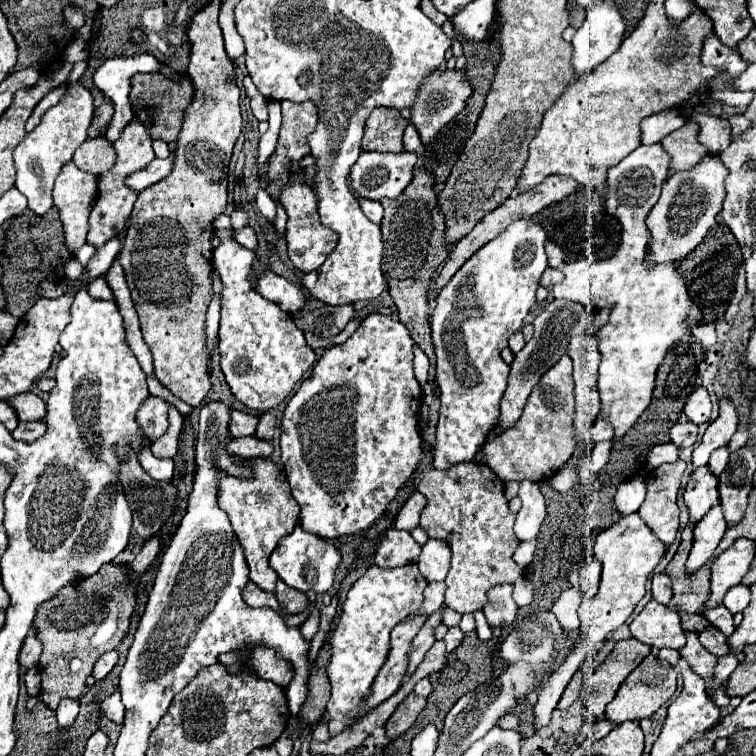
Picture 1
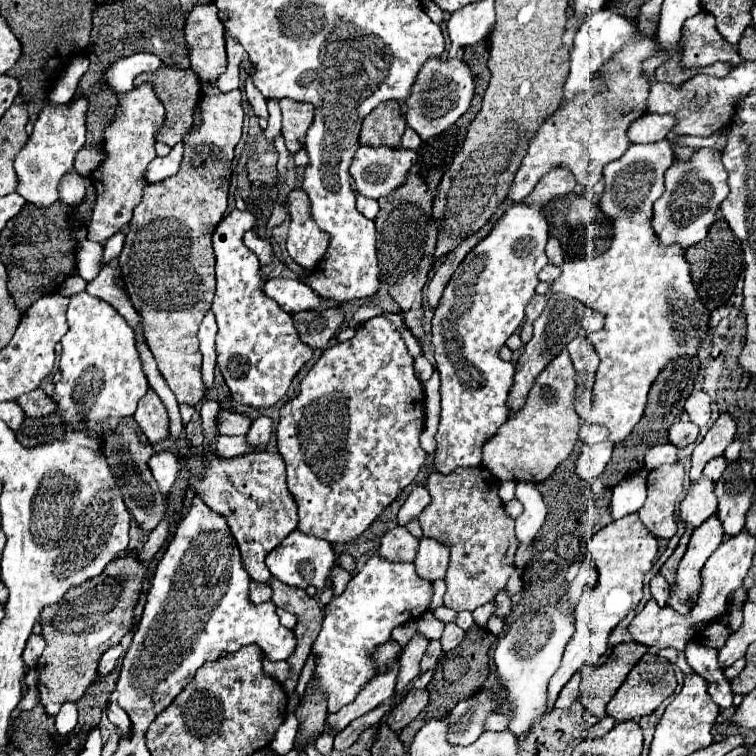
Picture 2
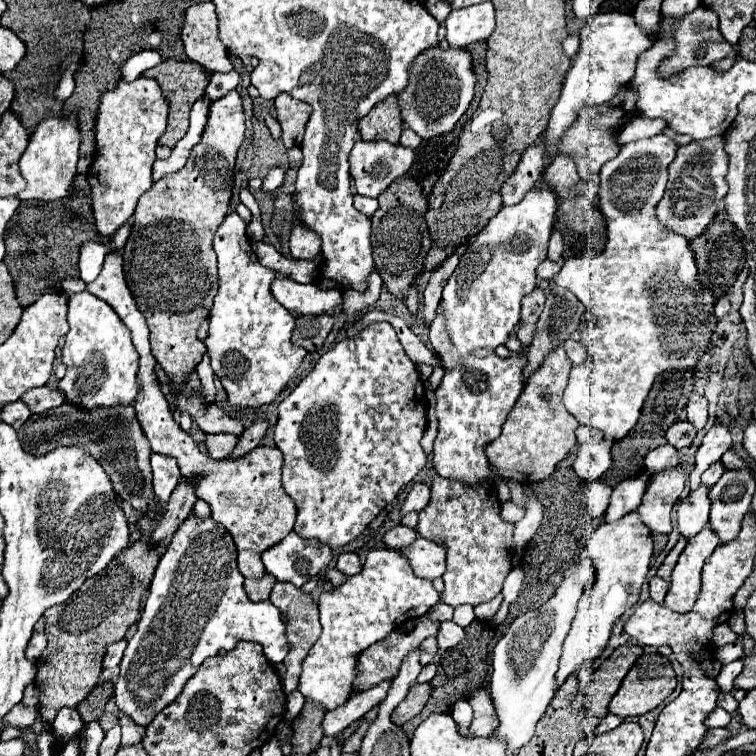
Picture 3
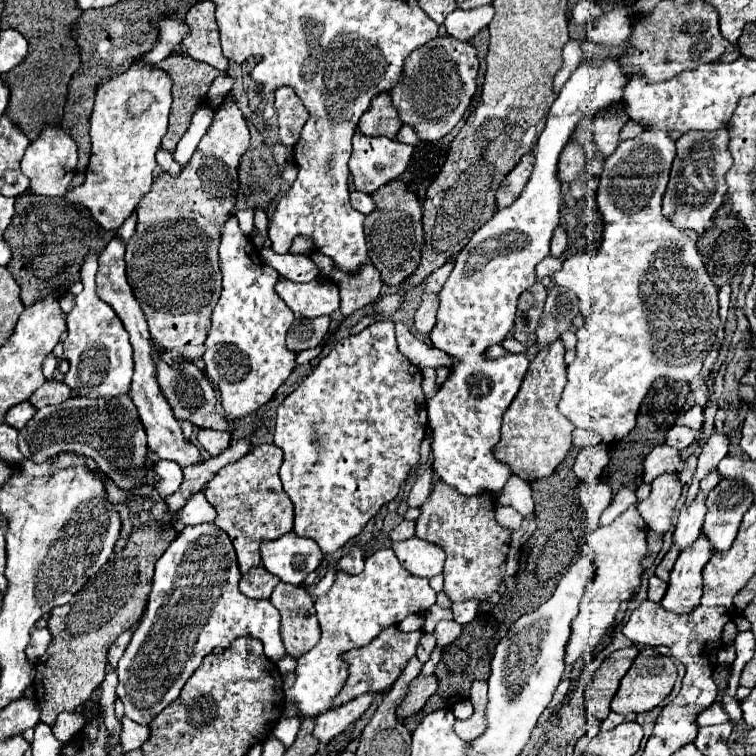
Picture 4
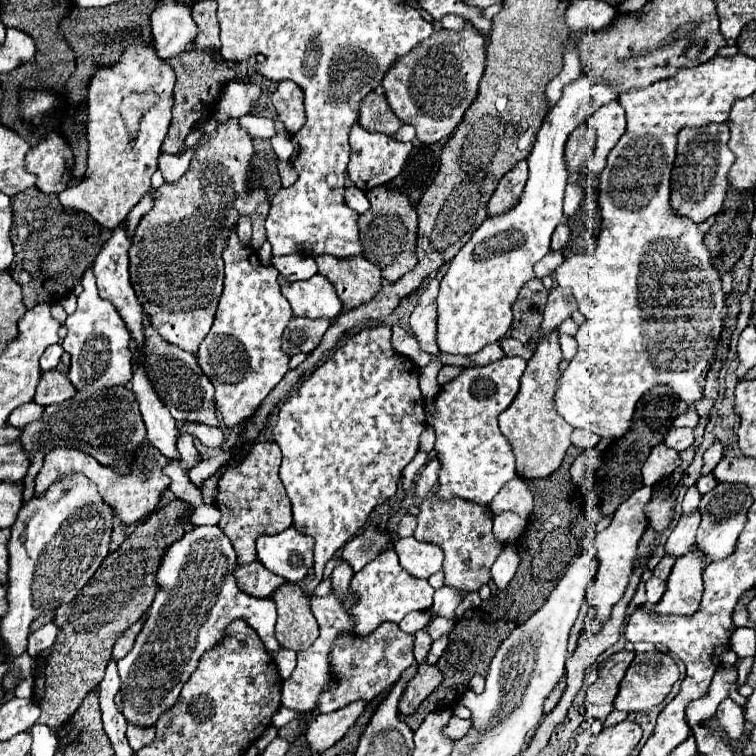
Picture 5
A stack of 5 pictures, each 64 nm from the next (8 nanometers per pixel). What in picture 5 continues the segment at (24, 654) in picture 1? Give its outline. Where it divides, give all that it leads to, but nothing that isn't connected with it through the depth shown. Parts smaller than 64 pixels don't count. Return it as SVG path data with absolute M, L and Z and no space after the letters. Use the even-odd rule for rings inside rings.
M54 622L44 624L40 630L36 630L36 632L30 634L30 638L28 638L28 650L26 652L32 658L36 658L40 652L44 652L46 648L50 648L54 644L56 634L58 634L58 628L54 626Z

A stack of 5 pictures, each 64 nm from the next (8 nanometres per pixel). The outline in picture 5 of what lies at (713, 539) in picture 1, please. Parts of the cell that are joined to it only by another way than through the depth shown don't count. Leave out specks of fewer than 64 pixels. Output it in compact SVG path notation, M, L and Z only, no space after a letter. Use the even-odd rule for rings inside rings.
M694 546L688 554L680 556L670 572L666 594L654 606L656 614L678 614L690 616L698 610L702 598L702 570L704 570L704 552Z

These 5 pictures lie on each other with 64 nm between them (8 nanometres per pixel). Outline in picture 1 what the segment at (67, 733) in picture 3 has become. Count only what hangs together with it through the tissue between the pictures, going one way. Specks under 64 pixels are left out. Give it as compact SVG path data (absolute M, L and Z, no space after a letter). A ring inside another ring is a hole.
M62 700L56 708L56 716L58 716L58 724L60 726L70 726L76 716L78 716L78 706L80 702L78 700Z

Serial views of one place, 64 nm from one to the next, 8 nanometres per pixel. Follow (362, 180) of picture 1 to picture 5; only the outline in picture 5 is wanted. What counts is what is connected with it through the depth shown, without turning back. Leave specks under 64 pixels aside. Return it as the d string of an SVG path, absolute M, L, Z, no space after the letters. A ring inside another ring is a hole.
M358 124L352 126L350 146L352 146L352 154L350 154L350 164L348 164L348 176L354 182L354 186L358 186L364 192L396 178L402 172L402 168L408 160L408 154L412 150L412 144L402 144L392 136L362 130L362 126L358 126Z

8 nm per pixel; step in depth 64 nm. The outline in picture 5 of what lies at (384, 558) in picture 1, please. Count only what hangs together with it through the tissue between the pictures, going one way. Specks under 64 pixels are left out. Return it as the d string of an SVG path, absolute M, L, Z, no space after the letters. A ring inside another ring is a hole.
M406 514L398 526L398 538L406 538L406 536L412 536L414 534L414 528L416 528L416 518Z

